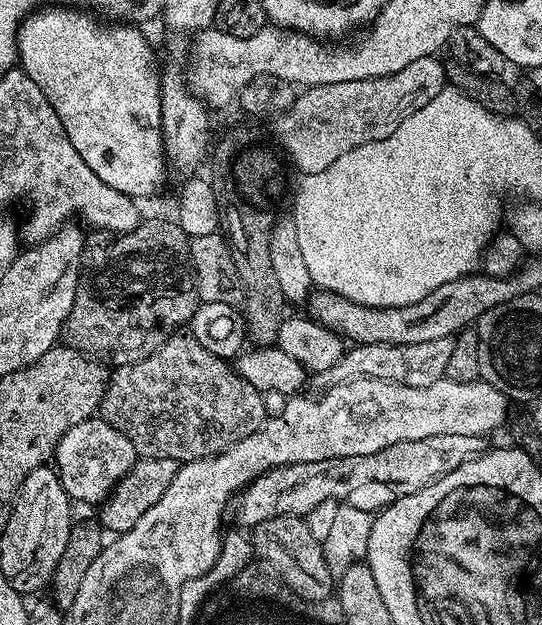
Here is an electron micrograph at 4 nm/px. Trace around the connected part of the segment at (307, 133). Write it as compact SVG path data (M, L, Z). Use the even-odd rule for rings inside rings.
M436 56L414 60L414 64L406 64L402 72L385 78L309 86L301 89L294 104L274 120L279 149L286 158L288 153L301 175L326 172L326 168L346 156L346 152L374 140L386 140L402 119L418 112L418 108L426 108L426 104L445 89L445 63Z

